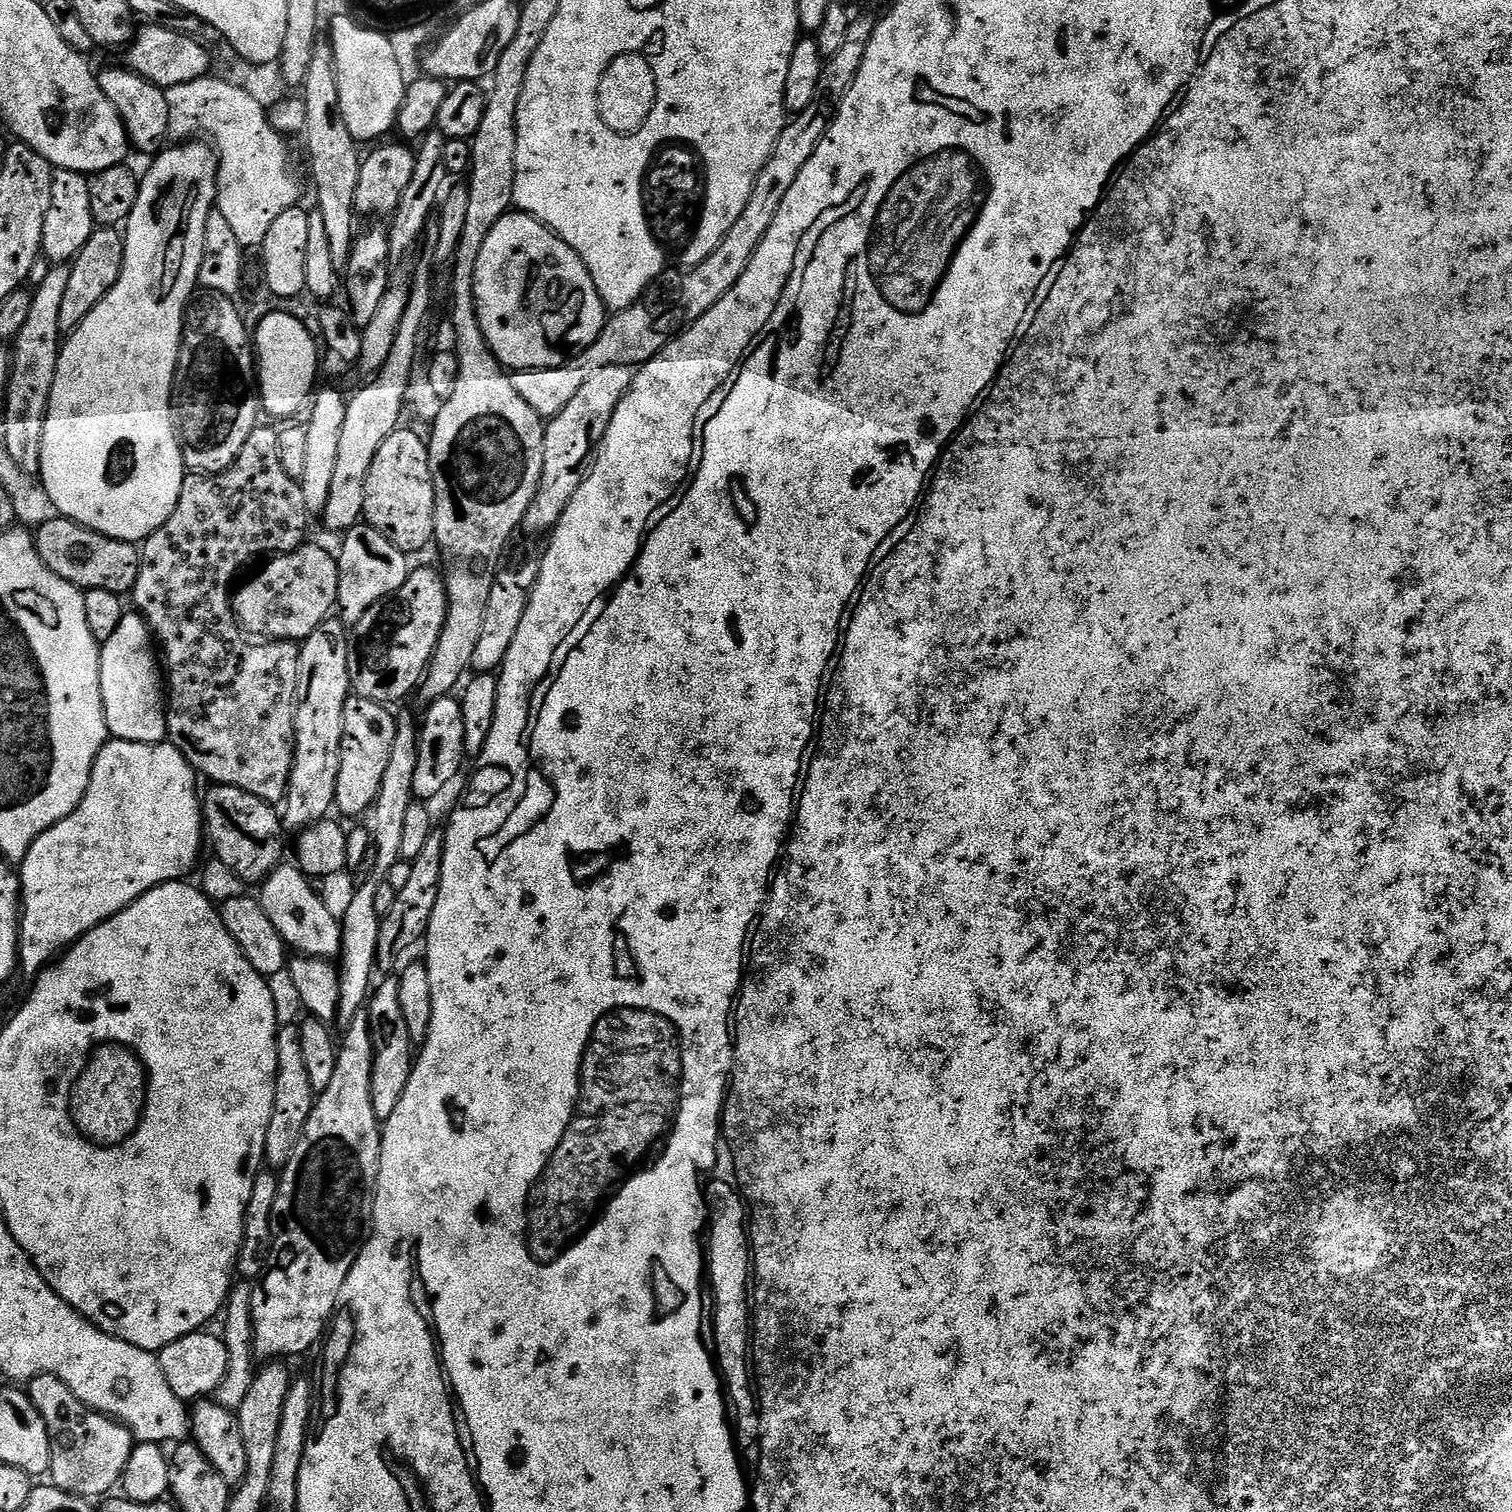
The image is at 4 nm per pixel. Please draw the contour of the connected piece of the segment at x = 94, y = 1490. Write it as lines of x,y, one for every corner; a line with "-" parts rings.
33,1376
27,1381
28,1404
36,1411
40,1424
44,1427
44,1436
48,1439
46,1444
46,1464
48,1460
48,1484
59,1492
65,1492
69,1496
77,1498
89,1498
88,1496
100,1496
111,1488
117,1487
120,1475
132,1457
134,1441
131,1432
114,1420
100,1415
94,1411
79,1410
75,1412
56,1391
61,1391
62,1385
55,1376

